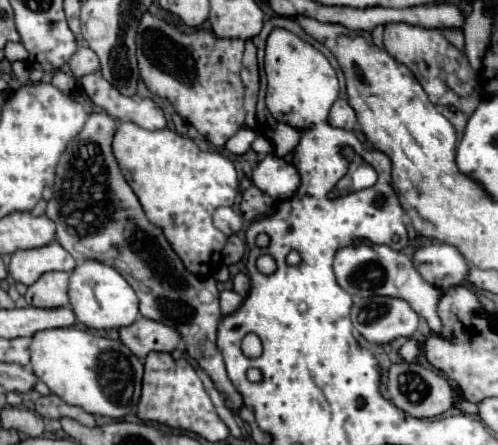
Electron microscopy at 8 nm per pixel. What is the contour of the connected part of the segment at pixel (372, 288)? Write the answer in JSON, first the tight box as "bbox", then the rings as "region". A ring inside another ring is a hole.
{"bbox":[334,245,442,333],"region":[[[348,245],[336,251],[334,273],[336,273],[336,281],[346,293],[358,295],[358,297],[372,297],[372,295],[400,297],[408,301],[412,309],[428,321],[430,331],[438,333],[442,329],[442,323],[436,315],[436,303],[440,299],[440,291],[420,277],[420,273],[416,271],[412,261],[404,253],[394,251],[390,247],[380,247],[380,245],[370,245],[370,247]]]}

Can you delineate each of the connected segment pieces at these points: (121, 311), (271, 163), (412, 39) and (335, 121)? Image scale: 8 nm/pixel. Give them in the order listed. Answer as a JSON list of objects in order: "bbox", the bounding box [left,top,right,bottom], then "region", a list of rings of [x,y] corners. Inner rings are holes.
[{"bbox":[68,261,138,329],"region":[[[82,261],[70,273],[68,297],[74,315],[88,329],[122,329],[138,319],[138,297],[126,279],[112,267],[100,261]]]},{"bbox":[252,153,300,199],"region":[[[268,153],[252,171],[252,183],[274,199],[288,199],[296,193],[300,177],[292,163]]]},{"bbox":[384,23,482,115],"region":[[[390,23],[384,29],[384,49],[416,75],[436,107],[454,105],[462,113],[472,115],[474,109],[480,105],[482,97],[478,91],[476,73],[472,71],[466,55],[452,47],[438,29],[420,29],[416,25]]]},{"bbox":[328,89,356,131],"region":[[[344,89],[340,91],[340,97],[336,99],[336,103],[334,103],[332,109],[330,109],[328,123],[330,123],[332,127],[340,127],[340,129],[348,129],[348,131],[354,129],[354,125],[356,125],[354,111],[352,111],[352,107],[348,105],[348,99],[346,99]]]}]

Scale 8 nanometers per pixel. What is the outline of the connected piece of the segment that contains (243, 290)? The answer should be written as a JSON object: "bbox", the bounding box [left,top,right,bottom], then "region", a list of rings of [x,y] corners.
{"bbox":[232,273,250,297],"region":[[[238,273],[238,275],[232,279],[232,285],[234,285],[234,291],[236,291],[238,295],[246,297],[246,293],[248,293],[248,289],[250,289],[250,281],[248,281],[246,273]]]}

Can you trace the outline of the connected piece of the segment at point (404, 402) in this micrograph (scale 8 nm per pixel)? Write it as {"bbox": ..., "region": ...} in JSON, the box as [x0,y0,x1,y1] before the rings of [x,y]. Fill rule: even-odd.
{"bbox":[386,361,454,419],"region":[[[408,361],[390,365],[388,379],[386,379],[386,391],[388,391],[388,399],[392,405],[396,405],[400,411],[416,419],[438,417],[446,413],[448,409],[452,409],[452,401],[454,401],[454,389],[442,375],[438,375],[436,371],[428,367],[422,367],[418,363],[408,363]]]}

